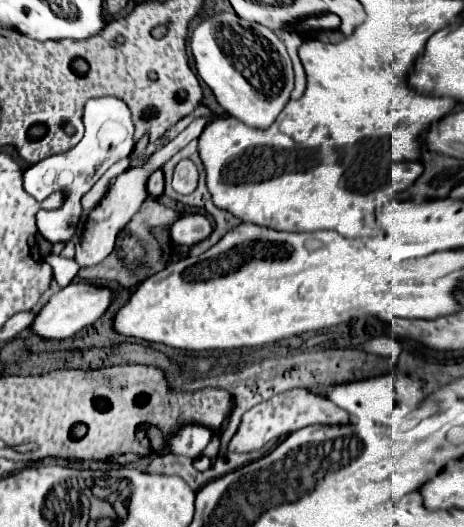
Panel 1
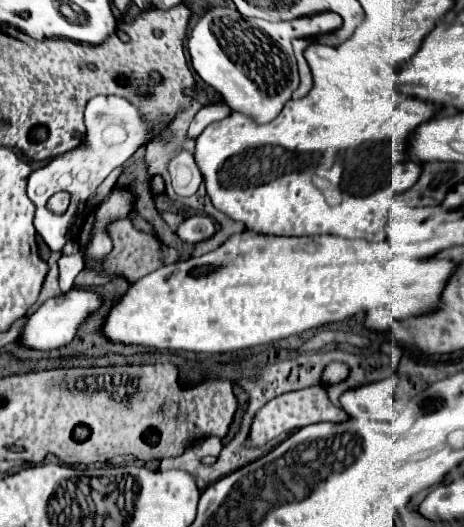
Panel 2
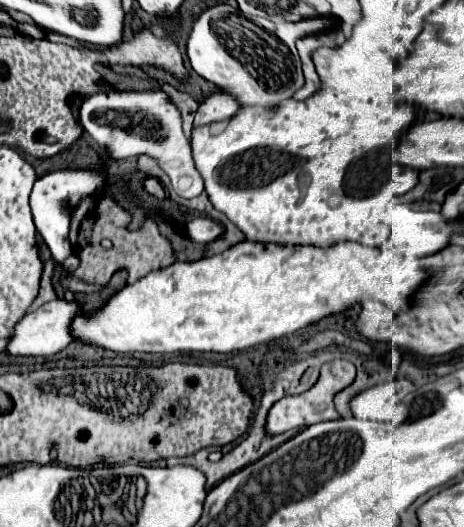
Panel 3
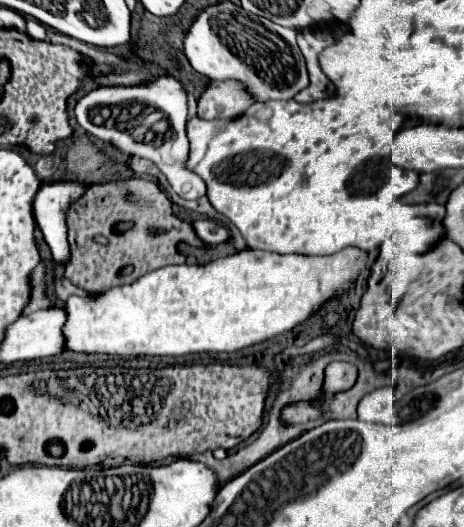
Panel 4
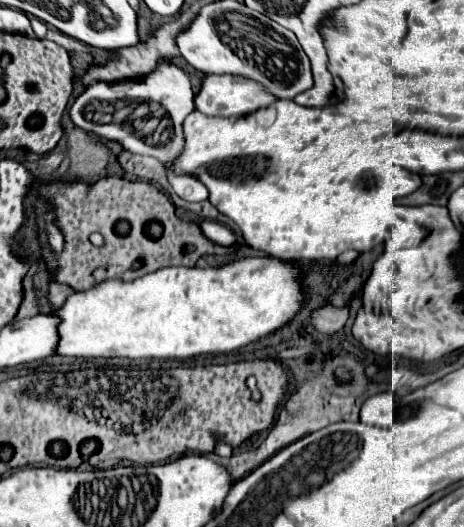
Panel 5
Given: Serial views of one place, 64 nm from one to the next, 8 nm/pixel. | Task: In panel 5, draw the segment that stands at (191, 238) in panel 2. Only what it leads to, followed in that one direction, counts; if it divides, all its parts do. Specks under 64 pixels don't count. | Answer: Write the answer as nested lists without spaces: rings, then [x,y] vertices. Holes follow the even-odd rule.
[[[204,220],[204,222],[200,224],[200,228],[202,228],[202,232],[204,232],[212,242],[216,242],[216,244],[220,244],[220,246],[232,246],[232,244],[236,244],[234,232],[232,232],[230,228],[226,228],[224,224],[220,224],[220,222]]]

